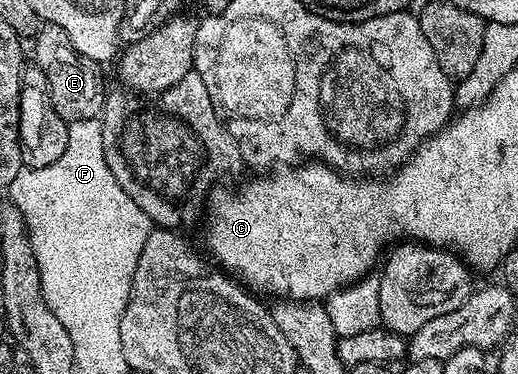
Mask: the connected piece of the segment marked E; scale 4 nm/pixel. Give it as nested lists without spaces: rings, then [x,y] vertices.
[[[42,23],[36,36],[32,37],[33,60],[32,63],[47,78],[51,106],[55,106],[55,114],[66,122],[74,120],[96,120],[100,117],[107,95],[107,87],[101,81],[101,72],[98,61],[81,56],[71,46],[71,38],[67,38],[67,30],[63,26]]]

